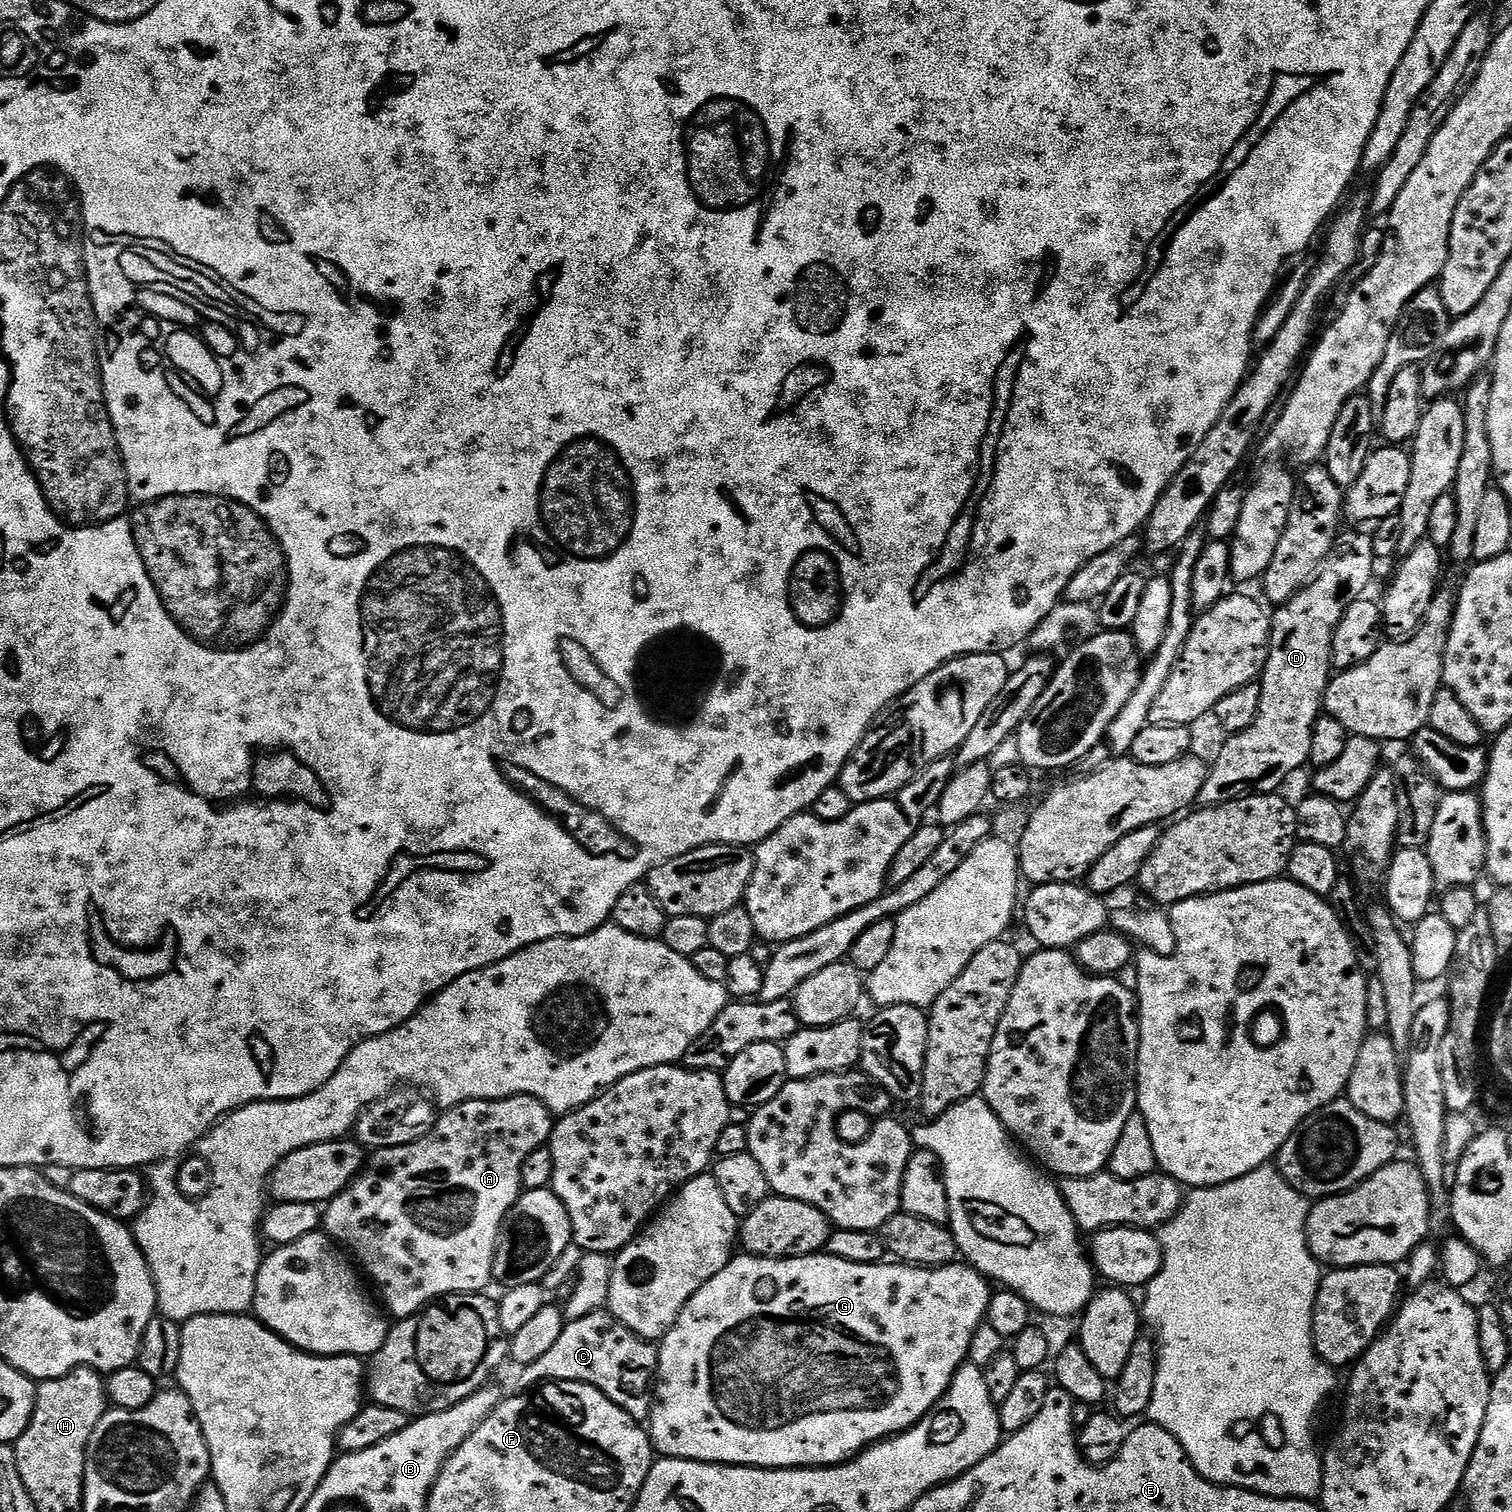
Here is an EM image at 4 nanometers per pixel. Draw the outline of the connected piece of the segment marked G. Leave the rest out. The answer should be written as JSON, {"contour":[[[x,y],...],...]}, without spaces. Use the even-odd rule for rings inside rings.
{"contour":[[[747,1254],[733,1255],[732,1261],[722,1270],[718,1270],[718,1274],[714,1274],[714,1278],[710,1278],[710,1282],[706,1282],[706,1286],[702,1286],[702,1290],[698,1290],[698,1294],[694,1294],[694,1298],[690,1298],[690,1302],[686,1302],[686,1306],[682,1310],[682,1314],[678,1314],[674,1326],[665,1334],[664,1339],[659,1341],[660,1357],[656,1367],[654,1403],[650,1417],[650,1435],[653,1449],[661,1457],[670,1460],[697,1460],[703,1464],[738,1464],[749,1468],[830,1468],[837,1464],[847,1464],[855,1456],[860,1455],[865,1448],[870,1448],[873,1444],[878,1444],[882,1440],[889,1439],[914,1427],[944,1397],[946,1390],[956,1376],[956,1371],[967,1361],[970,1342],[974,1338],[978,1326],[985,1323],[994,1288],[987,1276],[981,1274],[979,1270],[967,1262],[953,1262],[944,1265],[942,1268],[914,1268],[910,1264],[888,1263],[846,1262],[842,1258],[834,1258],[827,1254],[799,1256],[798,1258],[786,1258],[785,1260],[775,1260],[765,1256],[749,1256]]]}

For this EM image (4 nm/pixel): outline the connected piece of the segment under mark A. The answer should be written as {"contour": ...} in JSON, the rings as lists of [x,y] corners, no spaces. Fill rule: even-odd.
{"contour":[[[507,1096],[501,1100],[471,1100],[441,1111],[437,1115],[436,1125],[425,1137],[411,1141],[409,1145],[381,1148],[371,1153],[364,1171],[352,1181],[350,1187],[328,1201],[323,1209],[323,1231],[331,1236],[341,1249],[347,1250],[350,1256],[350,1251],[352,1251],[351,1259],[357,1265],[360,1263],[364,1267],[365,1274],[376,1283],[376,1288],[380,1291],[381,1298],[384,1299],[383,1307],[393,1317],[413,1316],[427,1304],[431,1304],[433,1300],[442,1296],[459,1296],[462,1292],[483,1293],[487,1289],[484,1287],[493,1283],[492,1267],[496,1257],[496,1243],[500,1237],[500,1227],[504,1225],[506,1214],[514,1206],[514,1202],[520,1197],[522,1191],[520,1186],[522,1162],[526,1162],[526,1158],[534,1154],[534,1150],[545,1147],[551,1141],[553,1123],[554,1113],[533,1096]]]}

